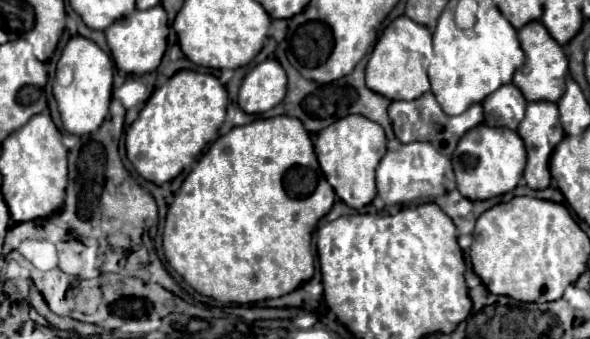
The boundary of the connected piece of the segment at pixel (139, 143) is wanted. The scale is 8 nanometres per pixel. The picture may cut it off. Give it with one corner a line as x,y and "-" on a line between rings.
180,70
174,76
157,87
146,106
140,110
136,122
126,132
126,156
136,168
136,172
154,182
154,184
164,184
172,178
176,178
184,168
192,166
198,156
204,152
206,146
210,146
218,138
218,128
224,122
226,116
226,104
228,104
228,92
224,84
214,76
214,74
202,74
202,72
192,72
192,70

